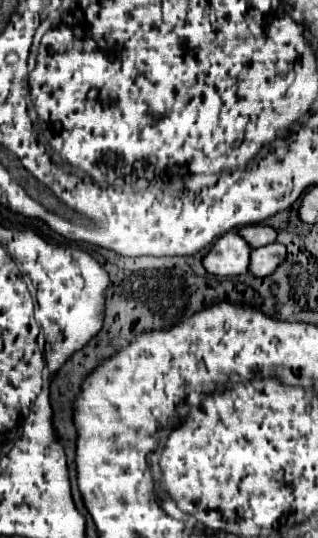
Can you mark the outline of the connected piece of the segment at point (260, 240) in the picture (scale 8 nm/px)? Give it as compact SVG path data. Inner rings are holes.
M244 226L238 230L238 234L252 246L260 248L266 244L272 244L276 240L276 230L270 226Z

